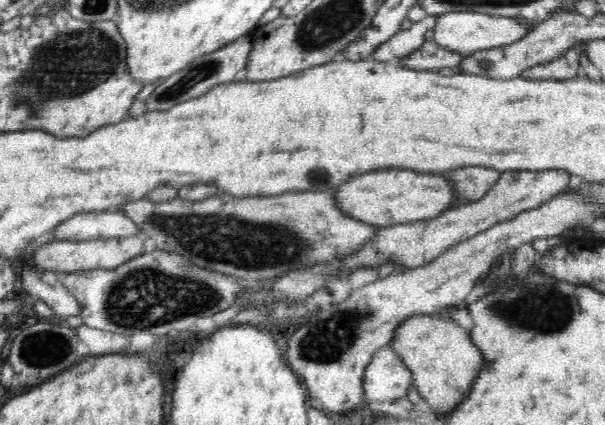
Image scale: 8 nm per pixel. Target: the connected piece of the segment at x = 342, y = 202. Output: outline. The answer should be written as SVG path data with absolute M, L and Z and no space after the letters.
M403 168L378 170L356 175L335 189L337 207L352 220L378 227L389 227L438 216L449 209L455 199L453 184L442 173L424 173Z

